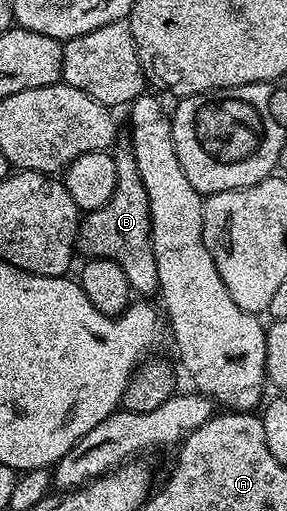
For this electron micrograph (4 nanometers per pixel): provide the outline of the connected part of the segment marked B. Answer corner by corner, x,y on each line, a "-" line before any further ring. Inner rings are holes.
125,148
114,155
117,164
117,188
113,196
101,208
90,211
79,223
80,251
87,258
108,258
121,264
121,272
129,280
132,291
139,296
154,295
159,288
157,280
157,256
153,256
151,243
151,213
145,184
138,172
135,155

